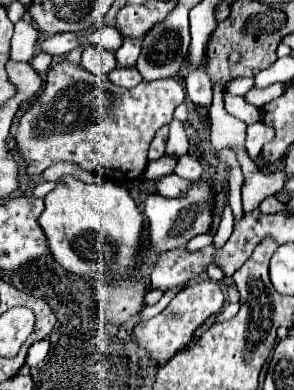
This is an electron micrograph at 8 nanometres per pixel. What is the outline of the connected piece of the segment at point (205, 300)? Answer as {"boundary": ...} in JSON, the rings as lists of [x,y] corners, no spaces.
{"boundary":[[[204,281],[204,283],[192,283],[186,289],[182,289],[172,303],[158,313],[156,317],[148,321],[140,321],[134,327],[134,341],[136,345],[144,347],[150,353],[150,361],[156,365],[162,365],[170,361],[178,351],[182,351],[194,337],[194,331],[214,313],[218,313],[224,305],[224,293],[218,283]]]}

